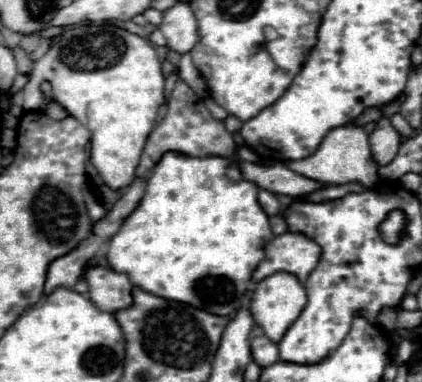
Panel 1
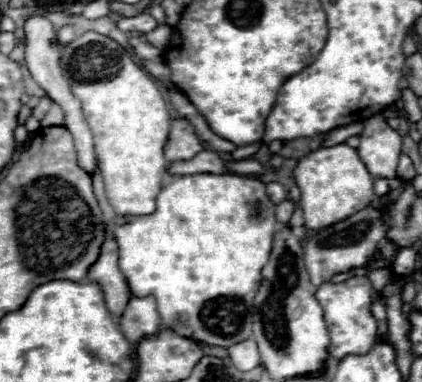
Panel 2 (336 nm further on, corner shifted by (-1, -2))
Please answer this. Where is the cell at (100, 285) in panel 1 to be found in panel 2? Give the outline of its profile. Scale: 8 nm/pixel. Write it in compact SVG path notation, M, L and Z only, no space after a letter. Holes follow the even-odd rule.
M132 297L122 319L120 329L130 343L140 341L144 335L156 333L162 329L162 319L152 297Z

